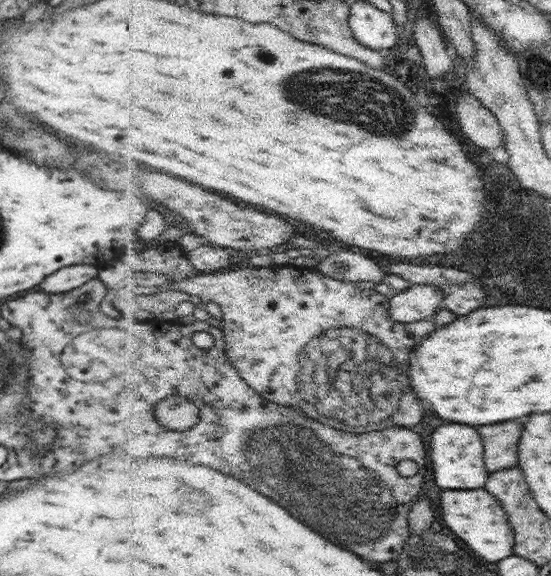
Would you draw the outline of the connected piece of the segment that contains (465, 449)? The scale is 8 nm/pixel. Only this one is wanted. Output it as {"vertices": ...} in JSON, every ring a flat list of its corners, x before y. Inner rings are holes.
{"vertices":[[448,424,440,426,432,435,430,443,435,478,442,488,484,488,490,480,490,470,486,466,486,448,482,434,476,426,468,424]]}

